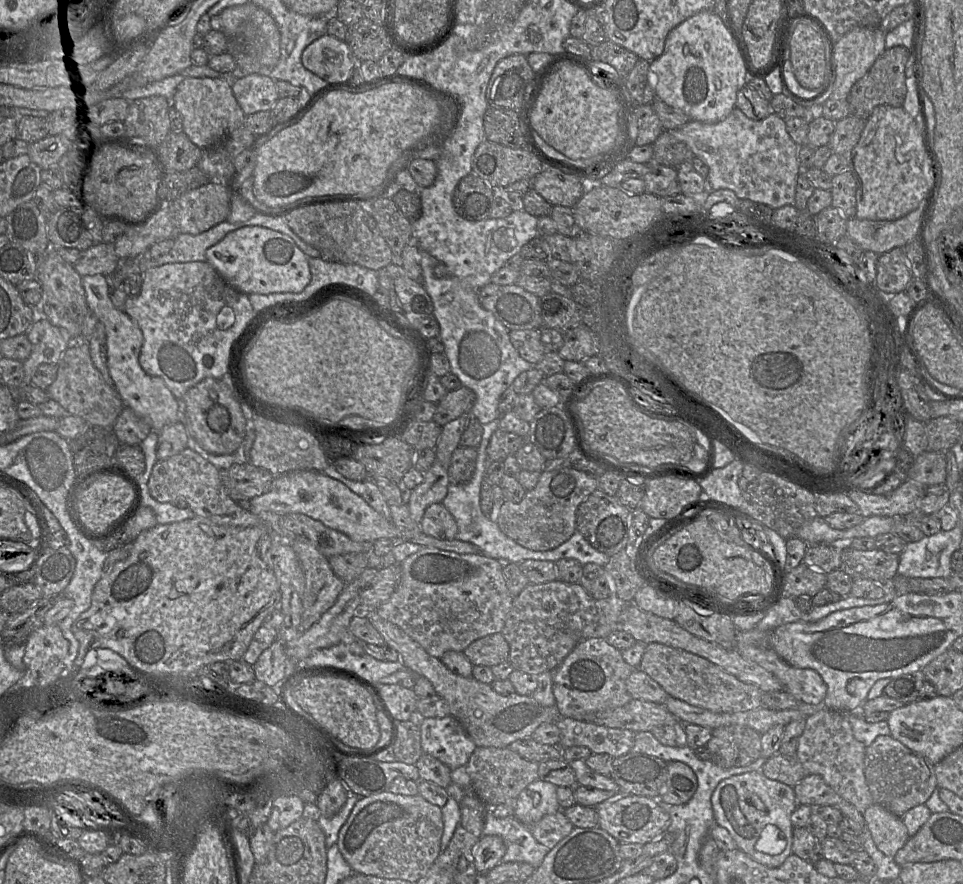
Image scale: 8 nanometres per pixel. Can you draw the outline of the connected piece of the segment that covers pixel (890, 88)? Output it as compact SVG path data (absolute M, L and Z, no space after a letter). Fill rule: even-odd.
M904 46L886 49L870 70L852 86L847 96L850 114L866 120L876 106L902 107L906 95L906 63L910 54L910 50Z

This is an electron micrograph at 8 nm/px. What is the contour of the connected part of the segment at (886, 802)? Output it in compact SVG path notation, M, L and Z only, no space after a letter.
M891 735L878 736L866 748L864 772L873 801L900 818L913 807L925 804L938 788L934 767L926 757L907 748Z

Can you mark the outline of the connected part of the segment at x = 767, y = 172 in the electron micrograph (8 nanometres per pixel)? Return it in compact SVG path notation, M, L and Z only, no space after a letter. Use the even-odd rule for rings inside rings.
M735 107L723 120L705 123L690 120L669 131L686 144L691 155L701 158L708 166L708 188L729 189L739 199L763 203L773 209L794 205L796 182L802 173L798 147L786 130L786 122L771 112L761 120L747 117Z

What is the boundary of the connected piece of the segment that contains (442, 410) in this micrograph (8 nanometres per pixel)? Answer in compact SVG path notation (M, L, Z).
M462 385L456 390L449 391L437 403L433 421L444 426L462 415L469 415L475 400L475 393L466 386Z

